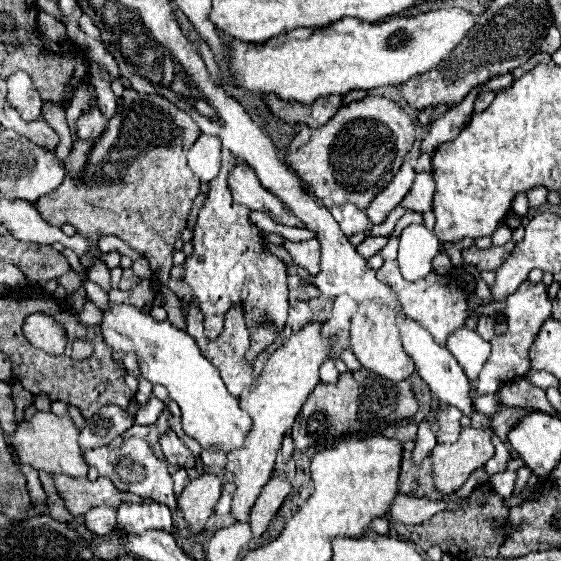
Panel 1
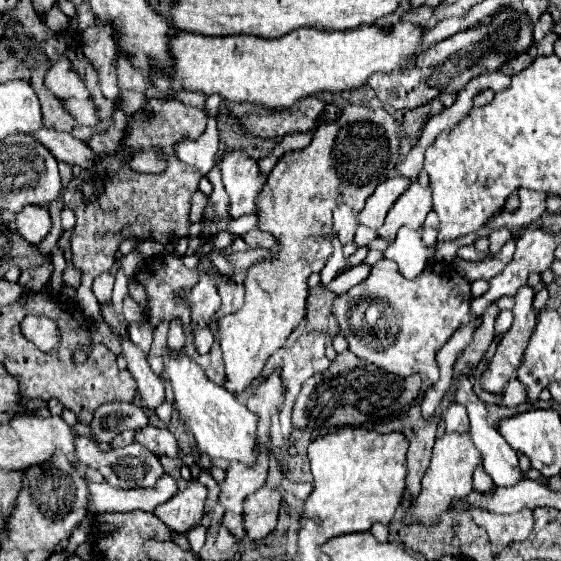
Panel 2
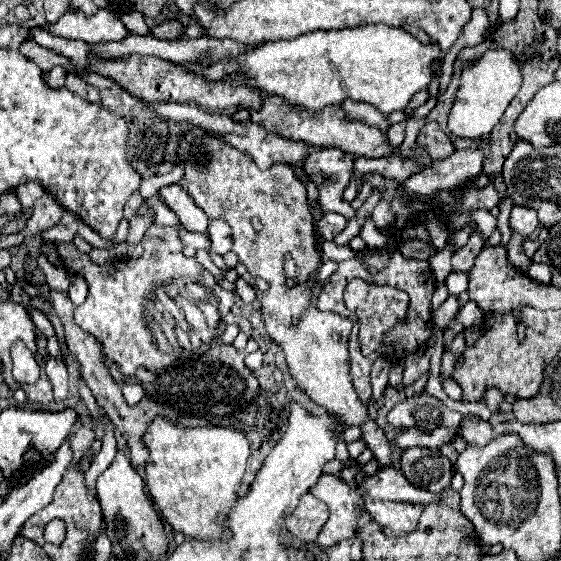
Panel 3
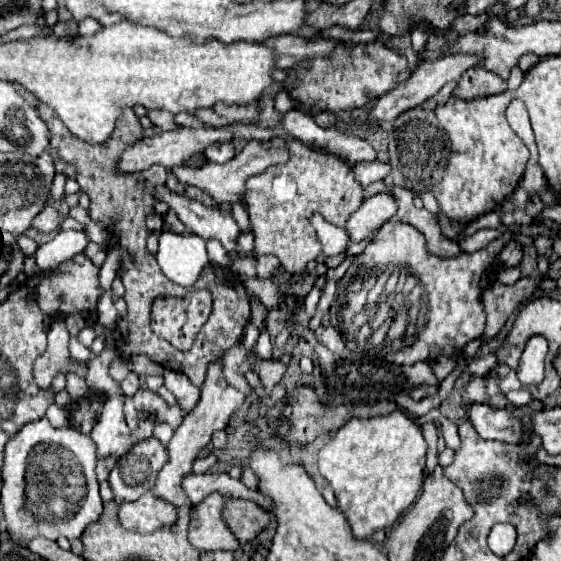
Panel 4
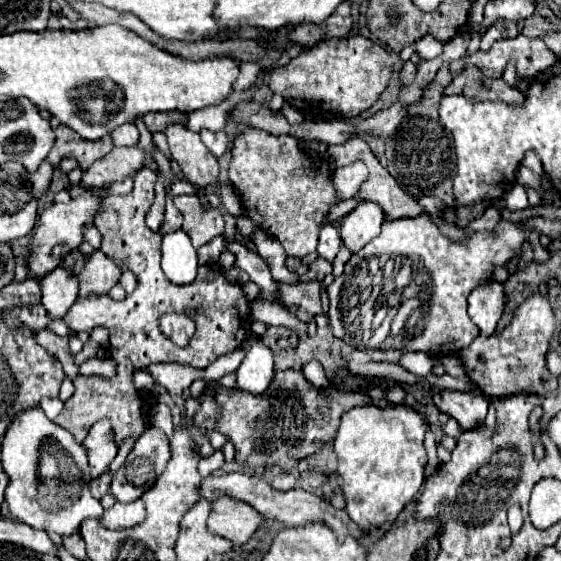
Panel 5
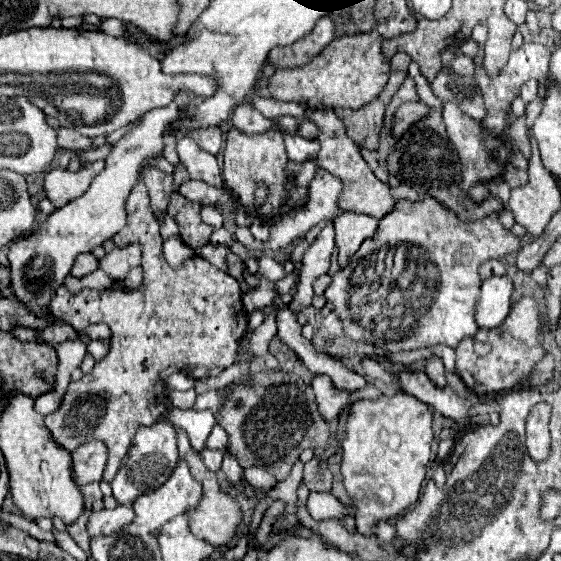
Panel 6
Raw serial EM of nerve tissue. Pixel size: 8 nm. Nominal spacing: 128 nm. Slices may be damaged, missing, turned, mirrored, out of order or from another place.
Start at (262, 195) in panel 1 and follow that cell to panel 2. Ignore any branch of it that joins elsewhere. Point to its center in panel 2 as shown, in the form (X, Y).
(240, 173)

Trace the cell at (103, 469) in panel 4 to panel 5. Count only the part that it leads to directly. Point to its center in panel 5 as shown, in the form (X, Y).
(100, 487)

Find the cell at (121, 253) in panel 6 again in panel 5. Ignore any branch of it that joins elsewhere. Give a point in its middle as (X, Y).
(100, 274)

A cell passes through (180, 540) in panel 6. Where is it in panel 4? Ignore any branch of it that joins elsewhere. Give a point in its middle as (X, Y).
(207, 532)

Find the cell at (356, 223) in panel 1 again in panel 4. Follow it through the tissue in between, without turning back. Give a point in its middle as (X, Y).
(335, 240)

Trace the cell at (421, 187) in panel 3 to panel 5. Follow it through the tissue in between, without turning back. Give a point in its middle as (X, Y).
(256, 268)

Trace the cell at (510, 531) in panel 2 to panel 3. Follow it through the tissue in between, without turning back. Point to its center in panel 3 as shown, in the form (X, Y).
(82, 517)

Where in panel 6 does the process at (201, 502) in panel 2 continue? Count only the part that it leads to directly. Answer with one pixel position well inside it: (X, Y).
(103, 523)

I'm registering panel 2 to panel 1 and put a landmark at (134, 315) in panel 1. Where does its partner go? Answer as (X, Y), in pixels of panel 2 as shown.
(134, 315)

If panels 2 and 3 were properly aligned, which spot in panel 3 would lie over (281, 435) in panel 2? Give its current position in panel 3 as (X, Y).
(279, 435)

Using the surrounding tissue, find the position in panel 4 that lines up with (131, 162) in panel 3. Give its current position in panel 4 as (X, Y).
(429, 162)

